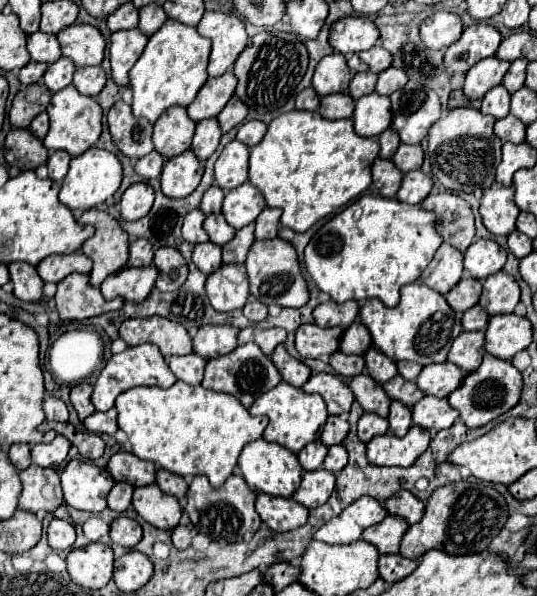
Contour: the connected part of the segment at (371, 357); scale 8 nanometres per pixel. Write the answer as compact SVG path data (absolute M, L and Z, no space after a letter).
M370 347L366 353L364 353L364 359L366 359L366 371L368 375L376 381L376 383L386 383L388 379L396 377L398 369L396 369L396 361L390 359L388 355L382 355L382 351L378 351L376 347Z

